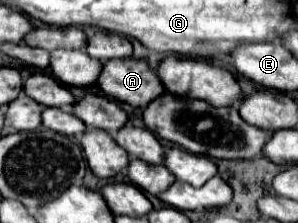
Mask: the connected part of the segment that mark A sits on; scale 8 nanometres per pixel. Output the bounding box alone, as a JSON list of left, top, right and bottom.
[98,59,166,109]

